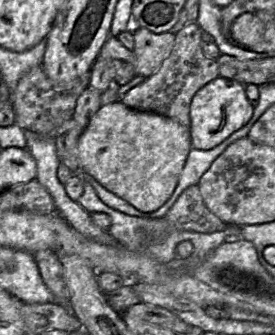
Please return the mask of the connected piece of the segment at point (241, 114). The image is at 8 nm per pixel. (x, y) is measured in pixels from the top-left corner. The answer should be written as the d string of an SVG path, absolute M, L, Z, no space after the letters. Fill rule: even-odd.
M217 77L200 88L190 104L190 138L195 149L210 150L235 131L246 125L251 119L254 107L249 102L245 85L223 77Z

